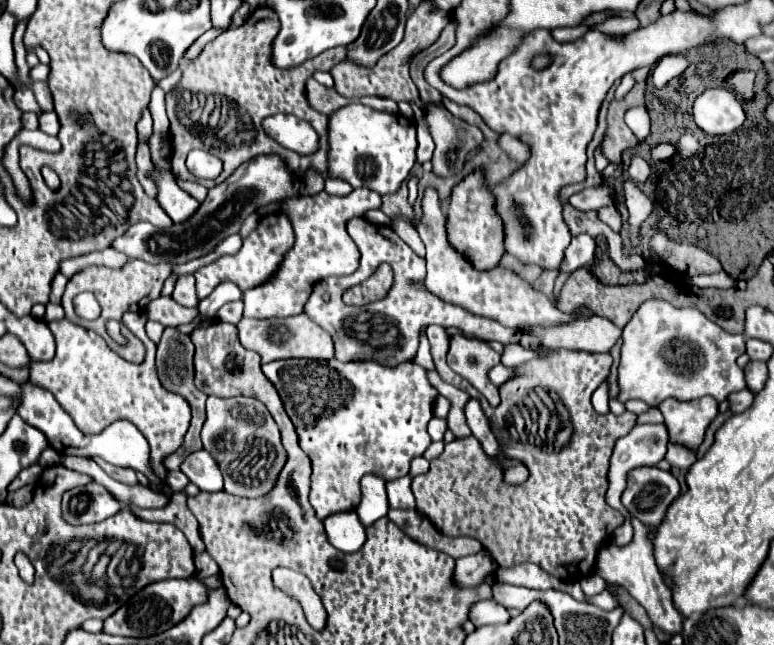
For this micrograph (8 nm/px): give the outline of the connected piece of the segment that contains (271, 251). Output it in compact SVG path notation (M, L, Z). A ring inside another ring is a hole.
M274 212L274 214L262 216L256 230L252 230L246 236L244 246L240 248L238 254L222 256L214 264L204 266L196 272L196 290L198 290L200 300L206 298L224 280L234 282L240 290L248 290L248 288L254 288L256 284L262 284L264 280L268 280L276 272L276 268L280 266L280 260L284 258L286 250L292 244L294 244L294 230L292 230L290 218L284 212Z

